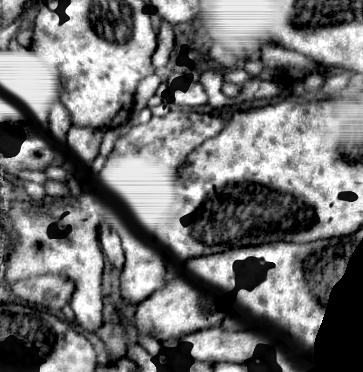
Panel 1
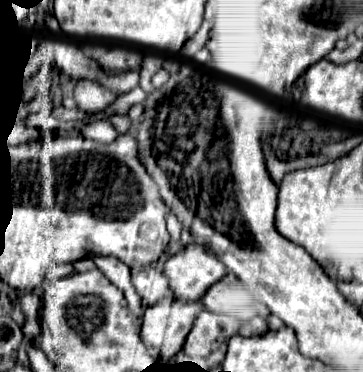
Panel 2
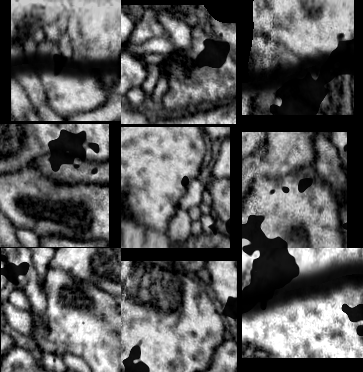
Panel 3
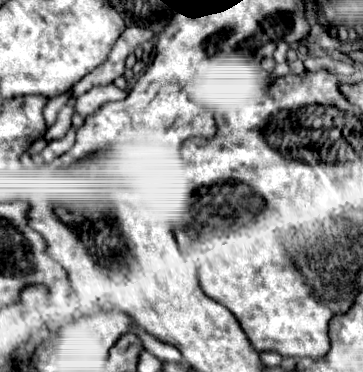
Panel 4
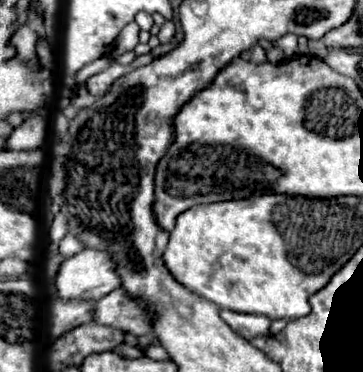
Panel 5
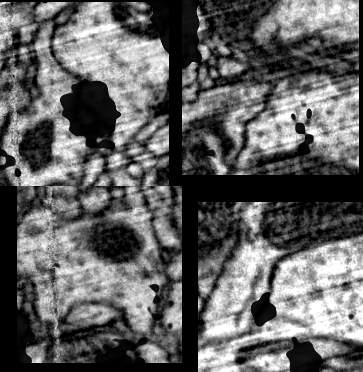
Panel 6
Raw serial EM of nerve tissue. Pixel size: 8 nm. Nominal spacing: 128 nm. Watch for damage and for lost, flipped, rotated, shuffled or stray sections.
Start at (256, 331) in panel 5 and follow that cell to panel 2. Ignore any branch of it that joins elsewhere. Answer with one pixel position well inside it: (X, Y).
(355, 294)

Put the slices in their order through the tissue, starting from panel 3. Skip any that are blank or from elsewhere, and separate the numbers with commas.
3, 1, 6, 5, 2, 4

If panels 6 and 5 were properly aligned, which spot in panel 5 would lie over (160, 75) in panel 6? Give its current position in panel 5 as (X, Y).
(106, 30)

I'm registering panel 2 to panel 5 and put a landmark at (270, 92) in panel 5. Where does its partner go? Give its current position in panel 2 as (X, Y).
(341, 93)

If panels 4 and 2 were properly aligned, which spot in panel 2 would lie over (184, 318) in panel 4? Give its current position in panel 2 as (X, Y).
(263, 260)

